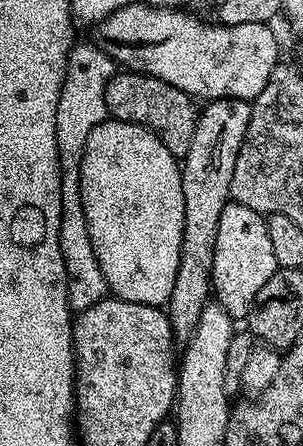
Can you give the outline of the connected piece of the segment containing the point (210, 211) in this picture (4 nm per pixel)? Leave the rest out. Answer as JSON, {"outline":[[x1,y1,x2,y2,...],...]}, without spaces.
{"outline":[[230,96,204,103,195,121,193,142,189,142,189,154,181,160,183,174,181,190,185,194,185,226,181,238,181,260,177,266,177,282,173,282,173,294,165,305,165,311,171,320,171,329,174,330,175,339,179,342,185,342,193,334,201,310,209,302,209,295,213,290,211,271,213,246,217,240,217,222,221,222,221,210,225,210,225,206,231,200,233,166,237,166,237,154,241,150,241,142,245,138,250,117,251,106,246,100,238,100]]}

